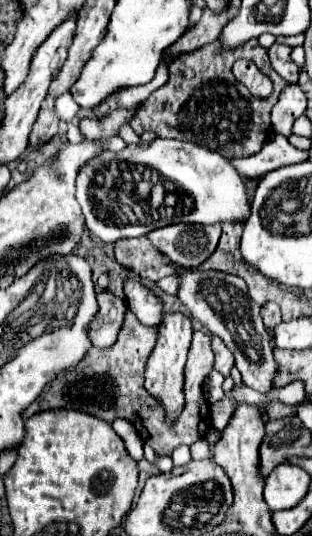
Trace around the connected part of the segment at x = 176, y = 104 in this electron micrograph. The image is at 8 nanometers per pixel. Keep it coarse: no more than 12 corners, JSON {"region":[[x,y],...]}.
{"region":[[256,40],[240,48],[272,80],[254,98],[236,52],[212,42],[170,62],[138,130],[256,154],[286,82]]}

